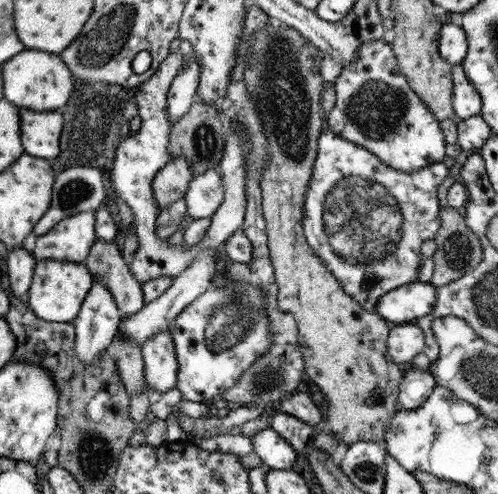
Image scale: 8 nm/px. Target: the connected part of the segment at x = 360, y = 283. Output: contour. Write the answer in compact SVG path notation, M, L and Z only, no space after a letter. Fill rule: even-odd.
M327 130L320 137L320 152L318 153L318 166L313 166L314 182L310 184L310 194L306 194L306 238L310 238L310 246L313 247L317 254L320 255L322 261L325 262L326 267L337 275L338 282L342 283L346 294L351 295L362 307L366 310L376 313L374 306L377 305L378 298L383 294L394 290L399 286L414 282L418 280L418 271L420 271L420 264L422 264L422 254L420 253L420 246L424 240L435 238L436 233L441 225L441 216L439 201L437 198L437 191L440 183L450 174L448 166L442 161L434 163L430 166L424 167L417 171L404 172L394 169L393 166L380 161L378 157L372 154L366 147L358 145L358 143L350 142L336 131Z

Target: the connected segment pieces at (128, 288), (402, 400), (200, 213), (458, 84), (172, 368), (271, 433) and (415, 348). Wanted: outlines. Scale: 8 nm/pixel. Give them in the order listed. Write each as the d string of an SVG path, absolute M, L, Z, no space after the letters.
M97 238L85 261L93 279L104 281L113 291L122 316L132 316L145 308L142 285L132 275L116 244Z
M412 365L399 384L398 407L406 411L417 410L430 397L436 385L430 372Z
M218 168L202 171L189 182L184 197L186 213L193 219L211 217L223 204L224 196L224 183Z
M461 64L452 69L453 94L452 104L456 116L461 119L475 117L481 114L481 96L474 85L466 77Z
M170 328L150 338L141 347L145 382L158 393L176 387L178 359Z
M266 428L253 437L254 452L270 470L289 470L296 461L296 450L272 428Z
M414 323L391 325L386 344L392 362L410 364L424 350L424 332Z

